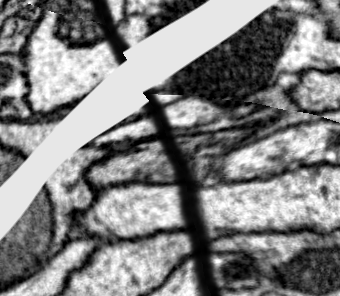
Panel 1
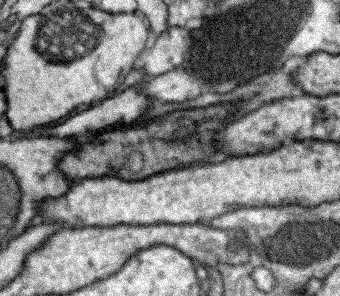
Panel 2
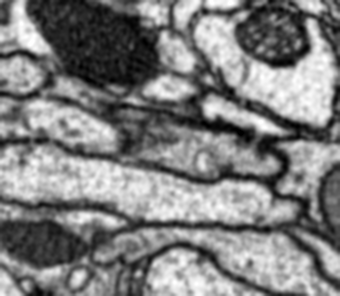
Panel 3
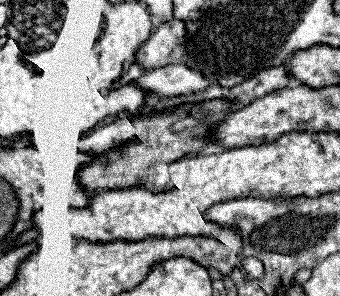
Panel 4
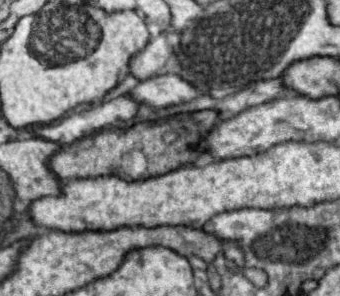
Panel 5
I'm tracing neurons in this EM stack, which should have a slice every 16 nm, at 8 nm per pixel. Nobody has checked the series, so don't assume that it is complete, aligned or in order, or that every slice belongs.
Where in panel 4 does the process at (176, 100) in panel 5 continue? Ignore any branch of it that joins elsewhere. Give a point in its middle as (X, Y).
(178, 80)

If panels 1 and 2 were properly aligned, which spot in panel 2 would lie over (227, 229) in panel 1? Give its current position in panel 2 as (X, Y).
(234, 204)

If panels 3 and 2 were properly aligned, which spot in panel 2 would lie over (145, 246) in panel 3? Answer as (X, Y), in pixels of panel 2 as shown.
(194, 246)

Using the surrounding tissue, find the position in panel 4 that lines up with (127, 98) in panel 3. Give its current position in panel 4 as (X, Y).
(220, 89)

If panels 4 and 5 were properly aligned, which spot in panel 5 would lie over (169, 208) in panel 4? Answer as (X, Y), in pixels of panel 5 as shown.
(147, 197)

